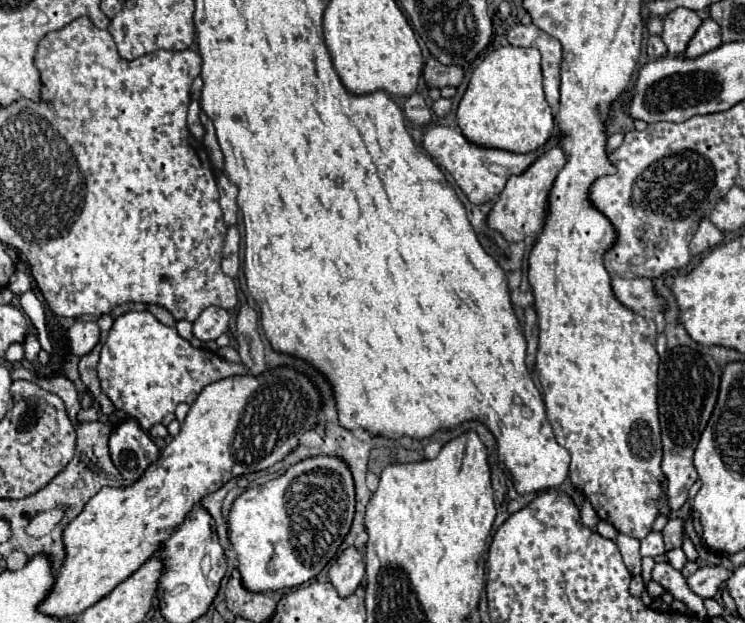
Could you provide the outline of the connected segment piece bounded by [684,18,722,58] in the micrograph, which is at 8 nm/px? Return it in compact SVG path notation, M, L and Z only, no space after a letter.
M704 18L702 26L696 30L694 38L690 40L684 56L686 58L696 58L702 56L714 48L718 48L722 44L722 36L720 36L720 28L712 18Z

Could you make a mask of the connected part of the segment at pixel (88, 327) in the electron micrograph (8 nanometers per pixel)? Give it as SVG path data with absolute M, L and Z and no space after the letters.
M76 320L70 328L68 328L68 342L70 342L70 350L74 356L84 356L88 354L100 336L100 328L96 322L80 322Z

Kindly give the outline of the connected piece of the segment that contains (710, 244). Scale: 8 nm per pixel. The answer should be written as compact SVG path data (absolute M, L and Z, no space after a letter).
M704 218L690 242L690 250L692 254L700 254L718 246L720 242L722 242L722 232L710 222L710 218Z

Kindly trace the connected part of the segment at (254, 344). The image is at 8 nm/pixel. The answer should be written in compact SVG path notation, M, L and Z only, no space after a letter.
M242 304L238 310L238 320L236 320L236 328L238 328L238 352L242 362L248 366L250 374L258 376L266 370L264 364L264 344L260 340L258 334L258 314L254 312L252 306Z

